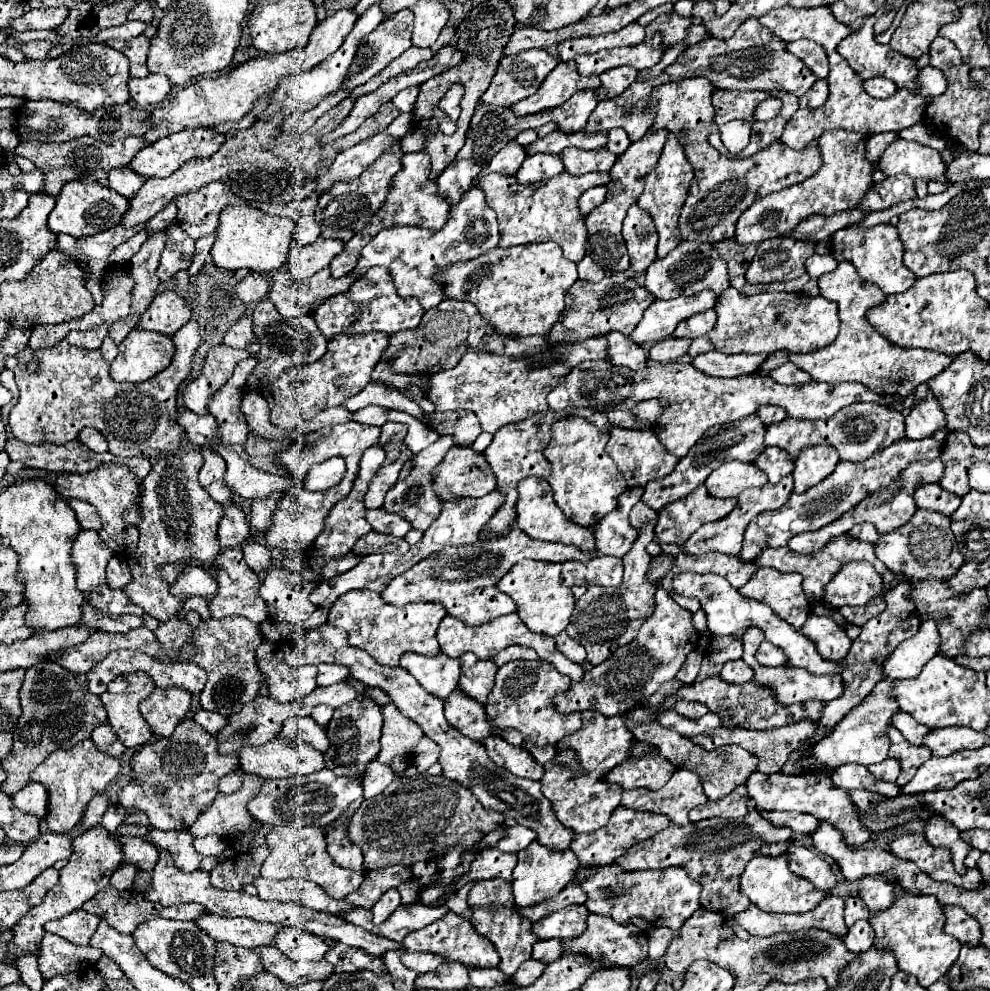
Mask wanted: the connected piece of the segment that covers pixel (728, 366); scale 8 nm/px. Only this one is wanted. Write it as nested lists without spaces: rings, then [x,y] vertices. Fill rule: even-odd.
[[[708,352],[700,354],[692,360],[692,364],[708,374],[708,376],[724,376],[734,378],[742,374],[752,374],[760,368],[766,354],[722,354],[722,352]]]

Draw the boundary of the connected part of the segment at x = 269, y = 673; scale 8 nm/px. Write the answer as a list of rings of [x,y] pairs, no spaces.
[[[262,642],[256,650],[258,666],[268,678],[268,692],[278,702],[296,702],[316,688],[316,666],[292,668],[282,658],[278,642]]]

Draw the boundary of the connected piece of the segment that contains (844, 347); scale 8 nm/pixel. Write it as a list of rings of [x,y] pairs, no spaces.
[[[840,262],[836,270],[824,274],[818,278],[820,296],[826,300],[836,302],[838,314],[840,314],[840,332],[836,340],[820,350],[806,352],[806,354],[792,354],[790,362],[796,364],[800,370],[808,372],[812,380],[826,382],[826,384],[840,384],[840,382],[860,382],[868,390],[876,394],[900,394],[902,398],[910,394],[912,388],[926,382],[928,378],[934,378],[944,370],[954,356],[938,354],[938,352],[926,352],[918,348],[898,348],[892,346],[886,338],[882,338],[868,322],[866,322],[866,310],[872,306],[878,306],[884,302],[884,292],[878,286],[872,286],[870,282],[864,282],[858,274],[852,262]]]

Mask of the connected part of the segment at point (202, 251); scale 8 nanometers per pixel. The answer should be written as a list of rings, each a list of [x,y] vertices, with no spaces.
[[[208,234],[208,236],[202,236],[196,240],[196,252],[194,252],[194,258],[192,258],[192,264],[188,268],[188,274],[198,274],[200,268],[206,264],[206,258],[212,250],[216,242],[216,234]]]

